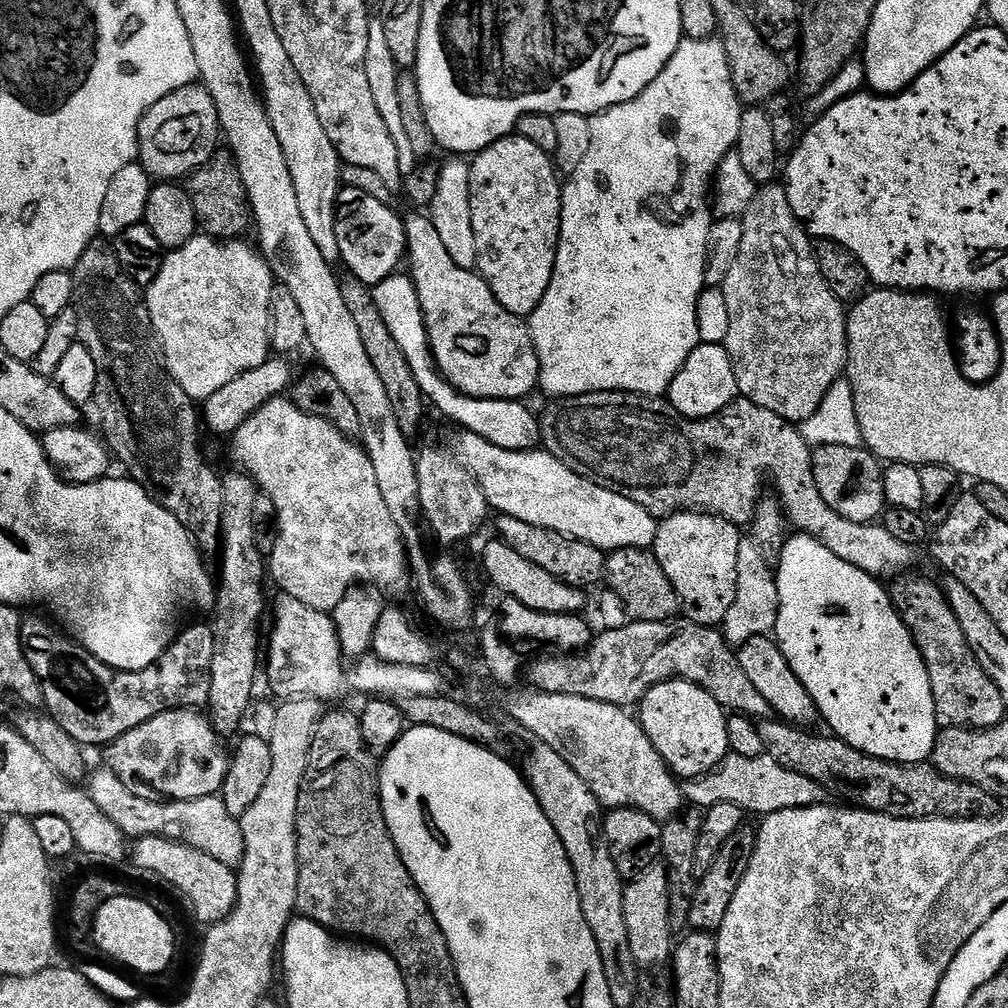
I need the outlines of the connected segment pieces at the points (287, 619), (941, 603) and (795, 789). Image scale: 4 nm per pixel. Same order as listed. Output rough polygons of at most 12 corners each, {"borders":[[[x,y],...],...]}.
{"borders":[[[280,594],[266,640],[277,701],[328,699],[345,657],[331,615]],[[904,588],[940,728],[993,728],[1006,706],[943,591]],[[729,754],[687,781],[701,810],[756,818],[825,803],[828,789],[765,755]]]}

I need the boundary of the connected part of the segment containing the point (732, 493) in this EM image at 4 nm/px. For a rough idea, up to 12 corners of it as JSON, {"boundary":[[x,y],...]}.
{"boundary":[[633,392],[565,396],[543,451],[651,516],[789,525],[871,576],[913,545],[818,494],[797,425],[737,398],[692,420]]}

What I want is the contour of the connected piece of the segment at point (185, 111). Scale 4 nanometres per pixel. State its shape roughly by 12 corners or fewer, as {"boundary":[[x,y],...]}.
{"boundary":[[193,82],[154,102],[138,163],[180,182],[218,151],[218,106]]}

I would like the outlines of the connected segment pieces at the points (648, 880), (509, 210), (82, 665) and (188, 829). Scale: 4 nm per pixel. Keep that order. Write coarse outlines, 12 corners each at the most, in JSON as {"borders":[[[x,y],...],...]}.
{"borders":[[[652,864],[624,887],[638,968],[669,963],[668,870]],[[515,134],[475,153],[476,268],[510,314],[554,274],[562,180]],[[44,620],[20,625],[43,707],[81,746],[210,698],[215,631],[118,672]],[[107,770],[86,784],[125,837],[164,836],[239,869],[246,842],[219,795],[161,802]]]}

